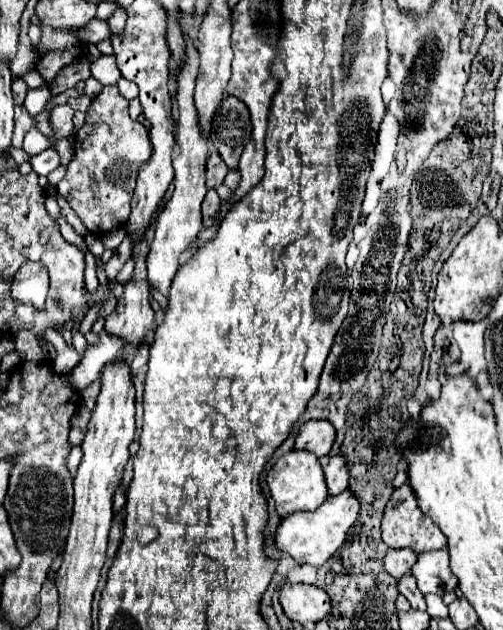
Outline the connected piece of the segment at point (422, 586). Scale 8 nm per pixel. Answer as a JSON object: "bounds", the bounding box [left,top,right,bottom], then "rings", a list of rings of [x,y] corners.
{"bounds":[411,549,459,595],"rings":[[[439,549],[439,551],[427,551],[419,555],[411,573],[417,579],[417,587],[423,595],[427,593],[445,595],[459,587],[459,579],[455,579],[455,575],[449,569],[451,569],[449,551]]]}

